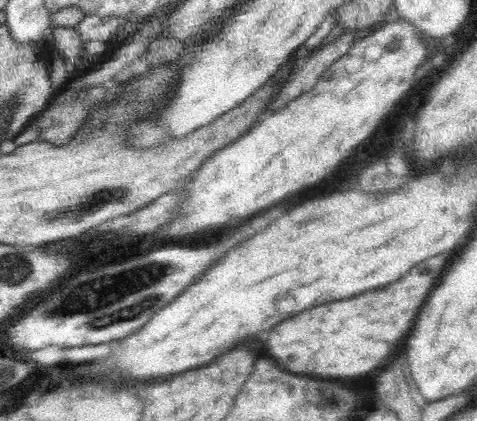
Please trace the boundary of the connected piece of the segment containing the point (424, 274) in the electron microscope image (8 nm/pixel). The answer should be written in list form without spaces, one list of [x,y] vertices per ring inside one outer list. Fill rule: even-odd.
[[[460,246],[454,251],[427,258],[418,266],[414,266],[412,272],[408,272],[404,278],[400,278],[380,290],[370,290],[370,292],[364,292],[356,298],[348,298],[348,300],[340,300],[340,302],[328,302],[324,306],[304,310],[304,312],[296,314],[294,318],[280,322],[270,332],[270,338],[265,340],[266,344],[262,346],[260,352],[273,358],[281,368],[288,370],[288,372],[300,374],[300,376],[312,376],[312,378],[365,376],[380,370],[391,359],[390,356],[394,354],[394,350],[400,349],[398,342],[404,340],[404,332],[408,334],[408,330],[412,328],[412,322],[416,318],[416,310],[420,310],[424,298],[436,286],[436,278],[440,278],[444,272],[444,266],[448,266],[450,258],[459,250]]]

